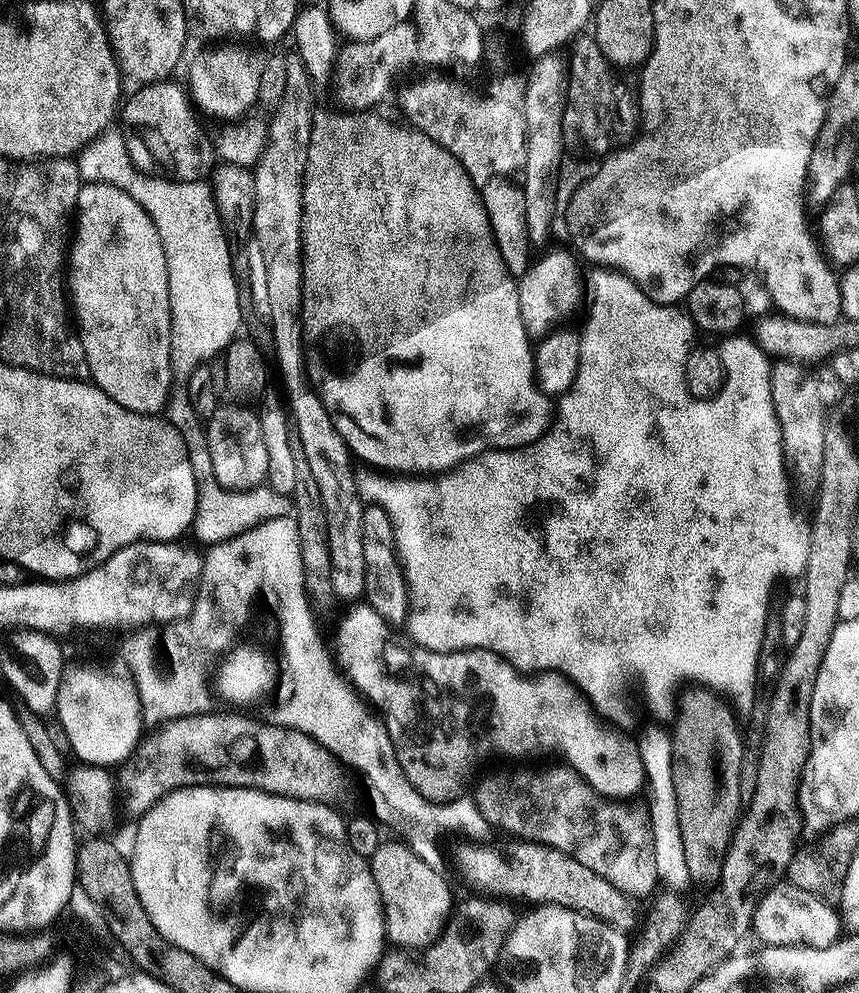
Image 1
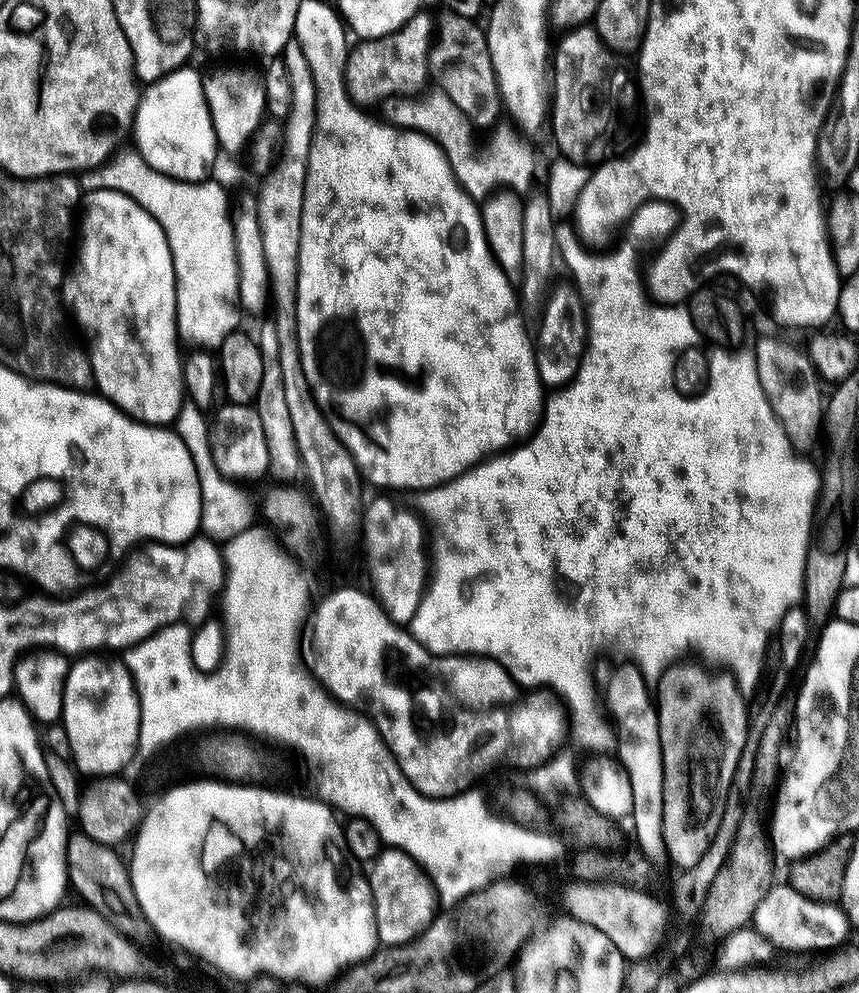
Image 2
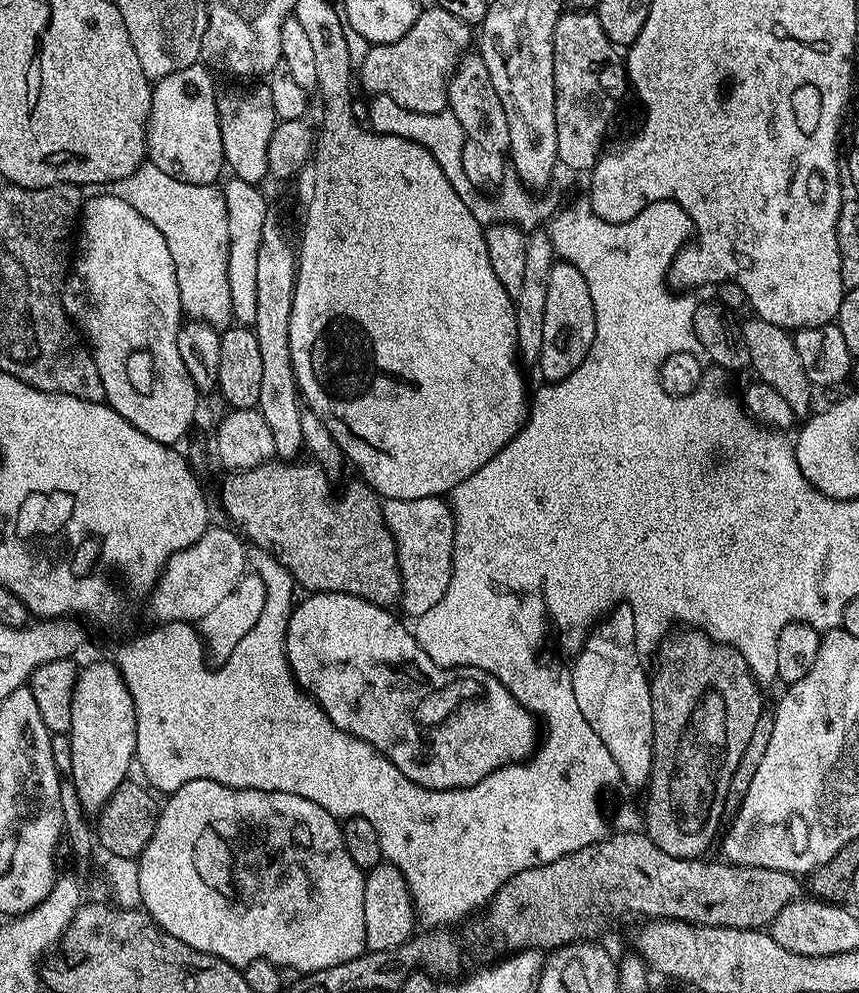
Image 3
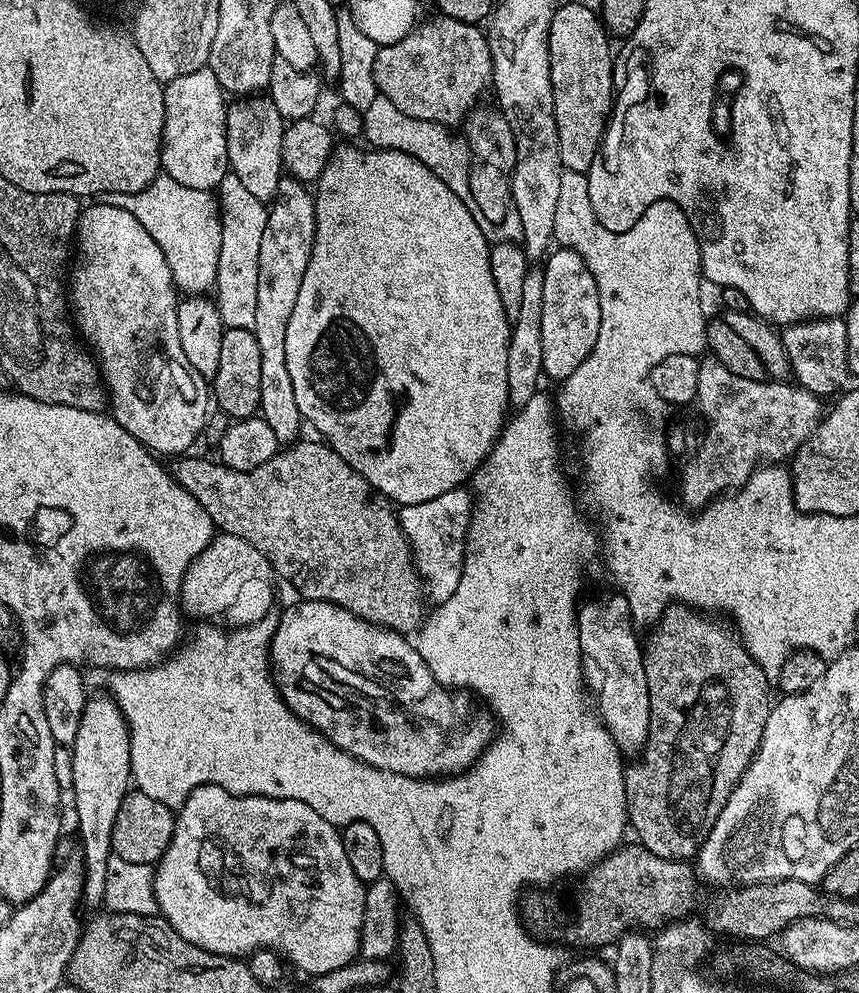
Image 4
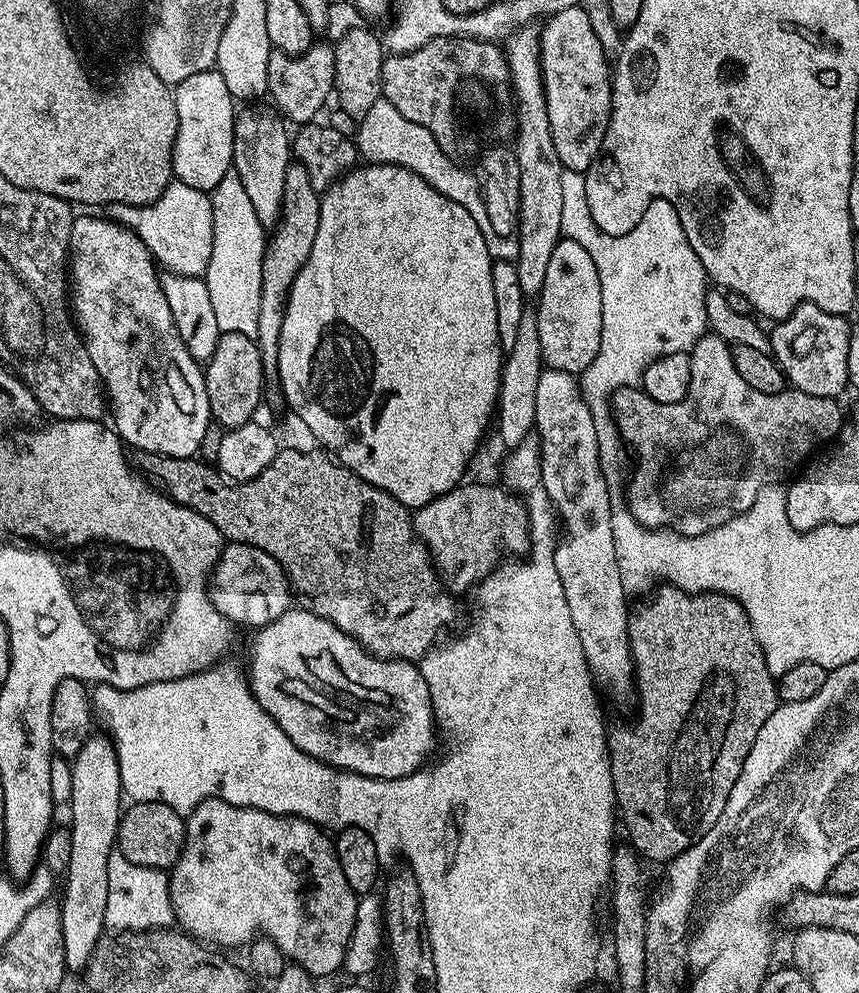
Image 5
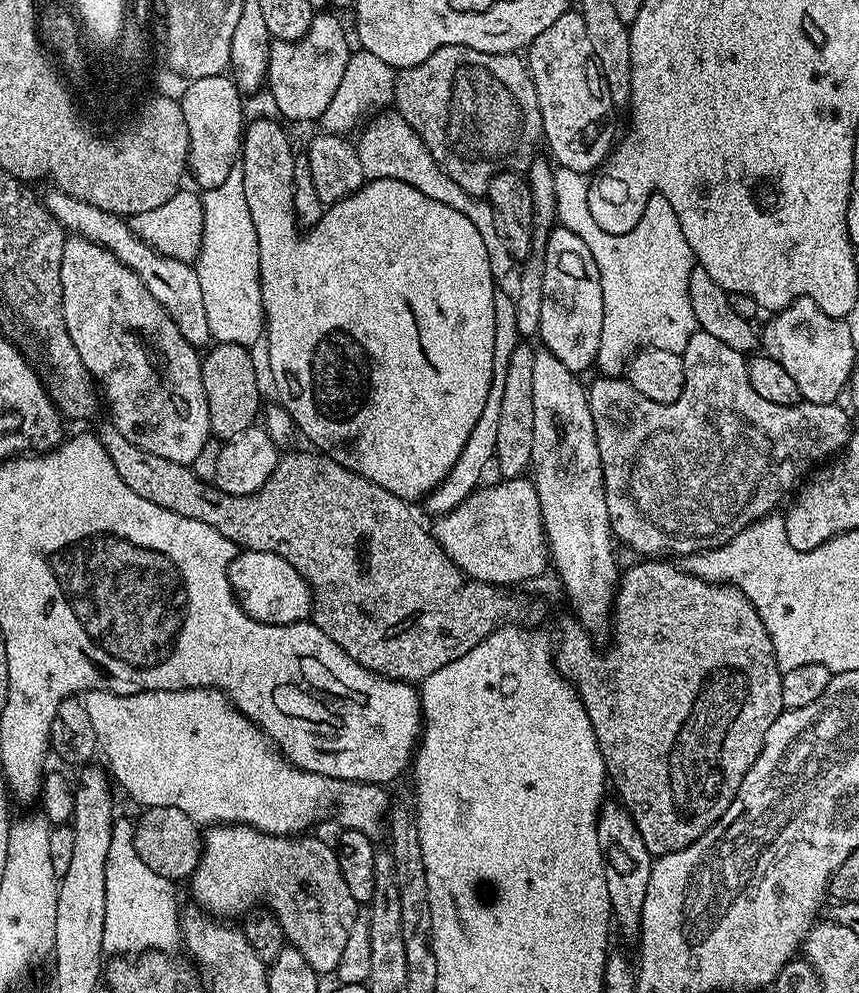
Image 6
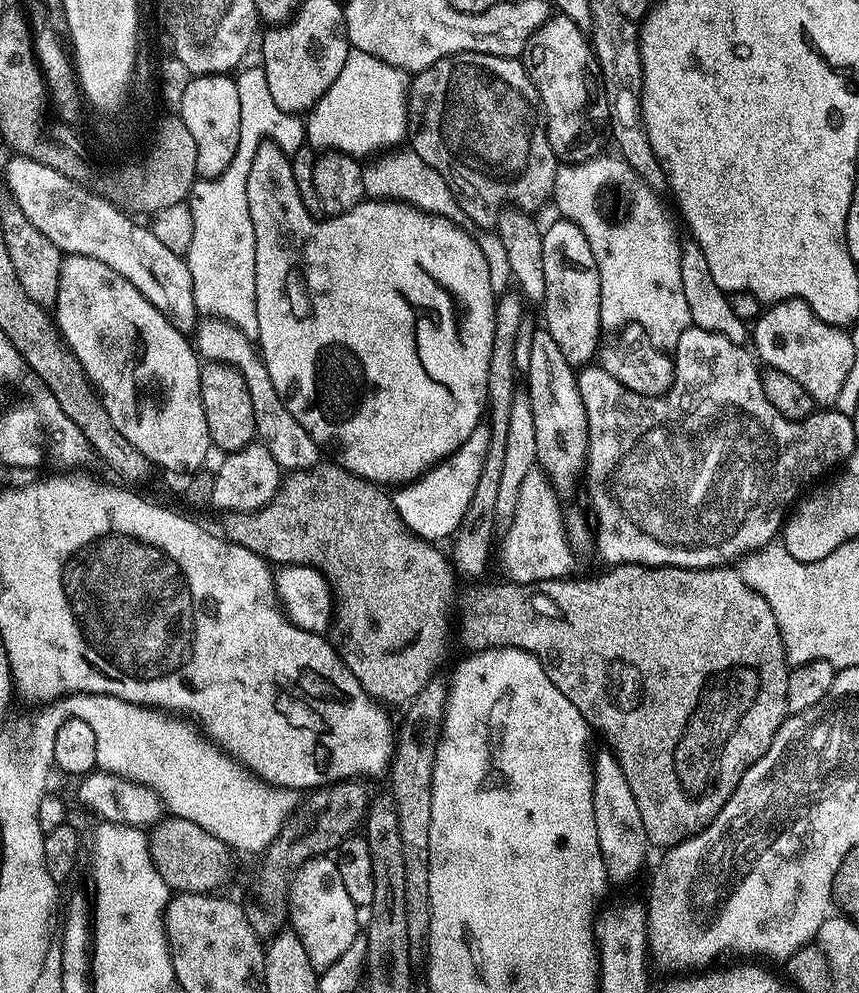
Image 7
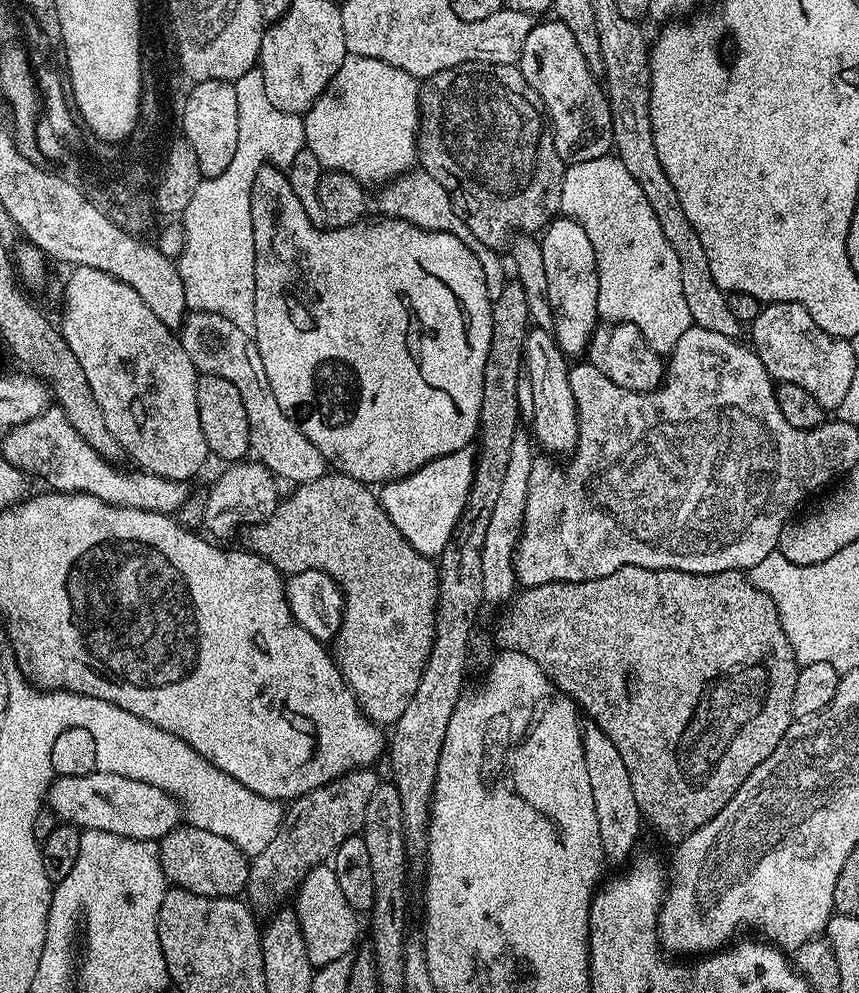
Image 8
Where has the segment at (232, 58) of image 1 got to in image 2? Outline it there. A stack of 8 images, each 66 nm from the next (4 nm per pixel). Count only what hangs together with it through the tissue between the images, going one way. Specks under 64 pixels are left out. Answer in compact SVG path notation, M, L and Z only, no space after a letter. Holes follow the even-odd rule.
M216 68L209 76L203 77L204 97L212 115L212 125L216 131L216 143L221 149L228 152L240 152L244 147L249 147L250 141L260 131L266 120L266 94L264 82L259 71L251 72L248 68Z

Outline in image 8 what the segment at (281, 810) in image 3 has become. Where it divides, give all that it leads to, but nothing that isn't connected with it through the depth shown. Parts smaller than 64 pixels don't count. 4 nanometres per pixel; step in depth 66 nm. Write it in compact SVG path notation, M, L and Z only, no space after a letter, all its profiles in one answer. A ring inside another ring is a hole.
M317 866L306 872L294 893L295 900L294 911L300 921L300 929L306 942L306 954L313 969L326 966L330 962L338 962L338 958L349 955L357 947L358 913L350 906L350 902L346 902L342 886L338 886L335 867Z

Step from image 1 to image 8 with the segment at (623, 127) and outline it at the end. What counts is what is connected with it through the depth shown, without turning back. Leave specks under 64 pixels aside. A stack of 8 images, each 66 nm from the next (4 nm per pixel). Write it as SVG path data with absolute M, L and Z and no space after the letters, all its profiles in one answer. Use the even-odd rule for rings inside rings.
M549 18L545 24L533 23L530 34L526 34L526 46L522 46L518 67L522 78L526 78L528 85L537 92L540 101L544 104L544 111L550 121L552 141L565 165L590 162L613 151L612 111L608 105L605 89L597 73L590 70L586 58L582 58L582 50L578 50L578 42L574 40L574 34L566 30L563 22Z

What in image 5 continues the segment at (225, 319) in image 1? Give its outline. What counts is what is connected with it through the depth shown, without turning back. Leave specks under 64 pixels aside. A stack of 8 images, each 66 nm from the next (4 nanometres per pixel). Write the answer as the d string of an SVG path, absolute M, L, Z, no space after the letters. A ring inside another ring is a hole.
M173 179L153 204L144 204L140 208L110 204L107 205L106 216L129 228L148 247L148 253L161 269L176 272L179 276L203 277L214 244L214 216L209 193L194 190L194 186L186 186Z

